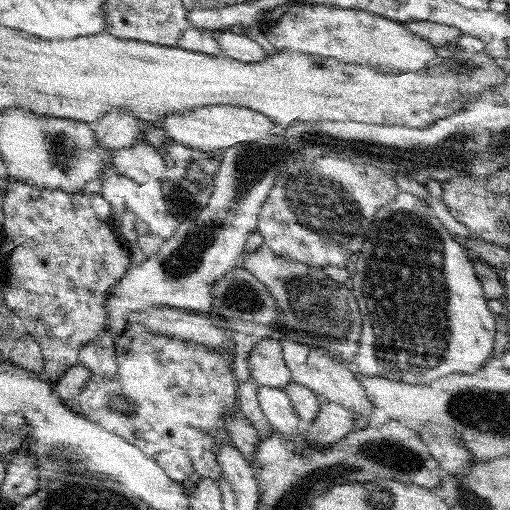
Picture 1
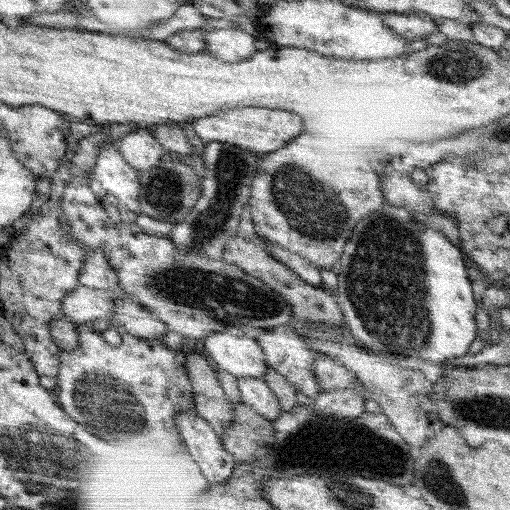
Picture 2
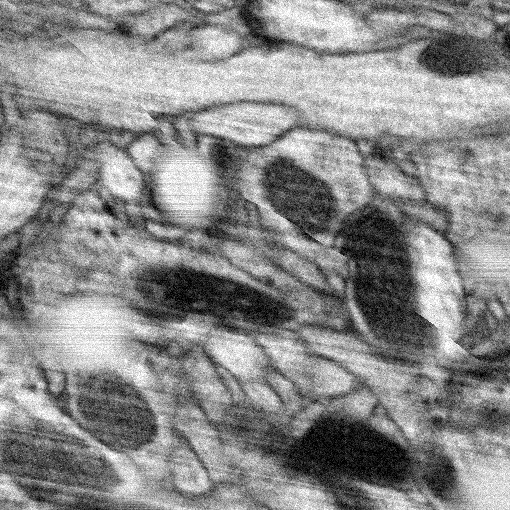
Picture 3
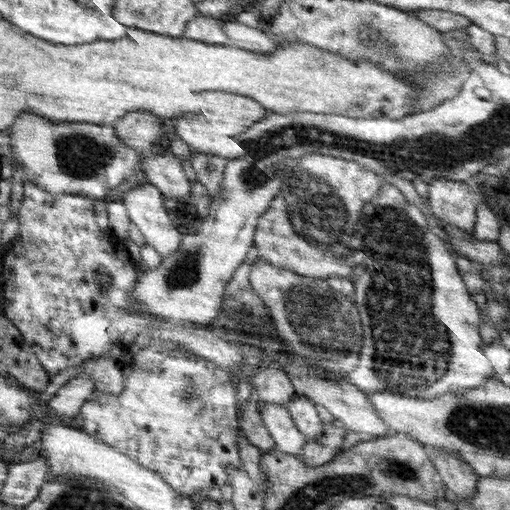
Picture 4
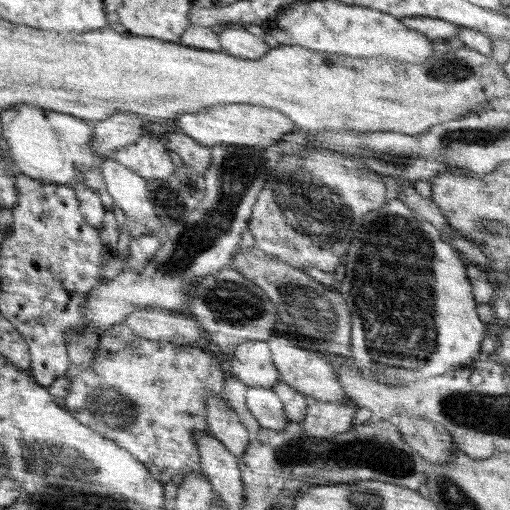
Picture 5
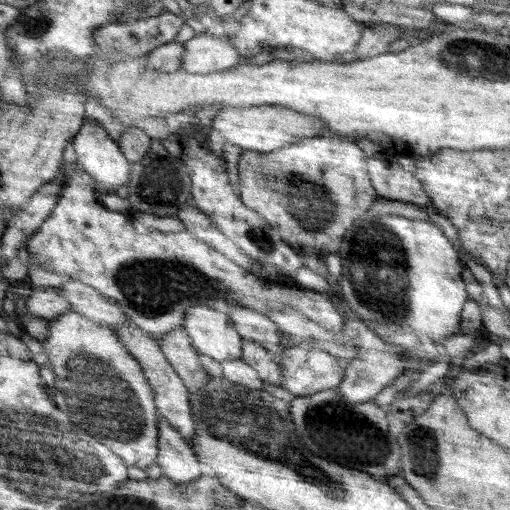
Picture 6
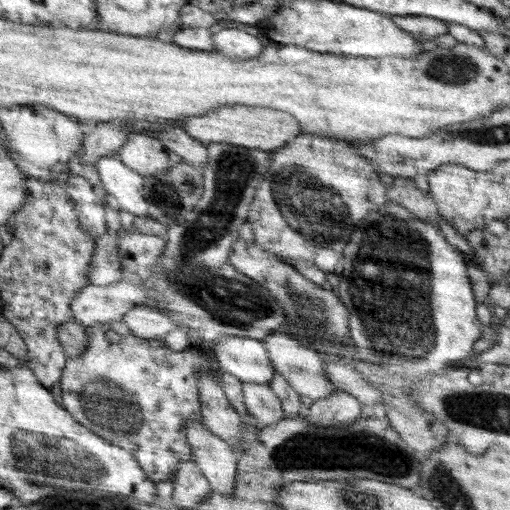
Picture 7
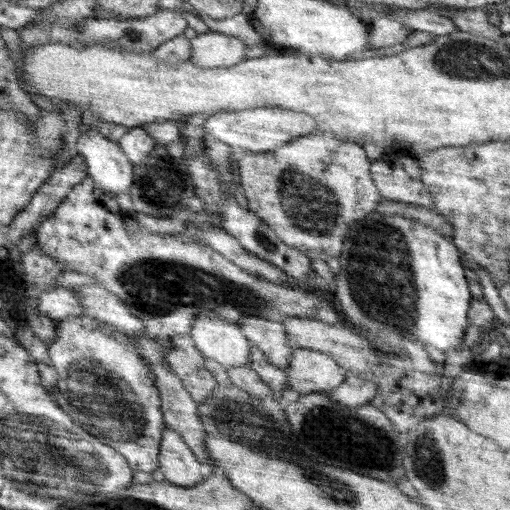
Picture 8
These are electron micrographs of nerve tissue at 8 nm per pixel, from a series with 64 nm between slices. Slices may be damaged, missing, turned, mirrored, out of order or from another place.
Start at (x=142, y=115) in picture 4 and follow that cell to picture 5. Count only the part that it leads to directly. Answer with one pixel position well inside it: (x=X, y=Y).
(x=124, y=129)

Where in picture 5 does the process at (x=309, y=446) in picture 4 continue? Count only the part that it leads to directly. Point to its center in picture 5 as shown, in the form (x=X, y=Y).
(x=323, y=421)

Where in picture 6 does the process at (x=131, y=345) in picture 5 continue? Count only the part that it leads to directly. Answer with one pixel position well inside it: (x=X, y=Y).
(x=97, y=384)

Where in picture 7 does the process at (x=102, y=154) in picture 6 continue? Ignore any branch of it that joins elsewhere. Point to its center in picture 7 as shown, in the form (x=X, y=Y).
(x=126, y=187)

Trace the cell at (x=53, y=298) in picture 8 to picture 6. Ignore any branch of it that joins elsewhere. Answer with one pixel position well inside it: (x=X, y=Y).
(x=49, y=304)

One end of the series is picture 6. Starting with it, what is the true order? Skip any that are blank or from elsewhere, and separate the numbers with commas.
6, 8, 3, 2, 7, 5, 1, 4

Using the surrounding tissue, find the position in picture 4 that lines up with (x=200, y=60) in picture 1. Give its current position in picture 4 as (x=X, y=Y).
(x=201, y=49)

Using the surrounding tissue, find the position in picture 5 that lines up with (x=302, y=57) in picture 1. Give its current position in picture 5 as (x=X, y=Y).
(x=311, y=54)

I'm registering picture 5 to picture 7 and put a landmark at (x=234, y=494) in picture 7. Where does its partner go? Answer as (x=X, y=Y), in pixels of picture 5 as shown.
(x=234, y=494)

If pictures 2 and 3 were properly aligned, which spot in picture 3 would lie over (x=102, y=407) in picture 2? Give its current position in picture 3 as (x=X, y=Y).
(x=110, y=413)

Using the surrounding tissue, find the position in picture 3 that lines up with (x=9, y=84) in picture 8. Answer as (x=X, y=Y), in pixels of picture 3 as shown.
(x=17, y=90)

